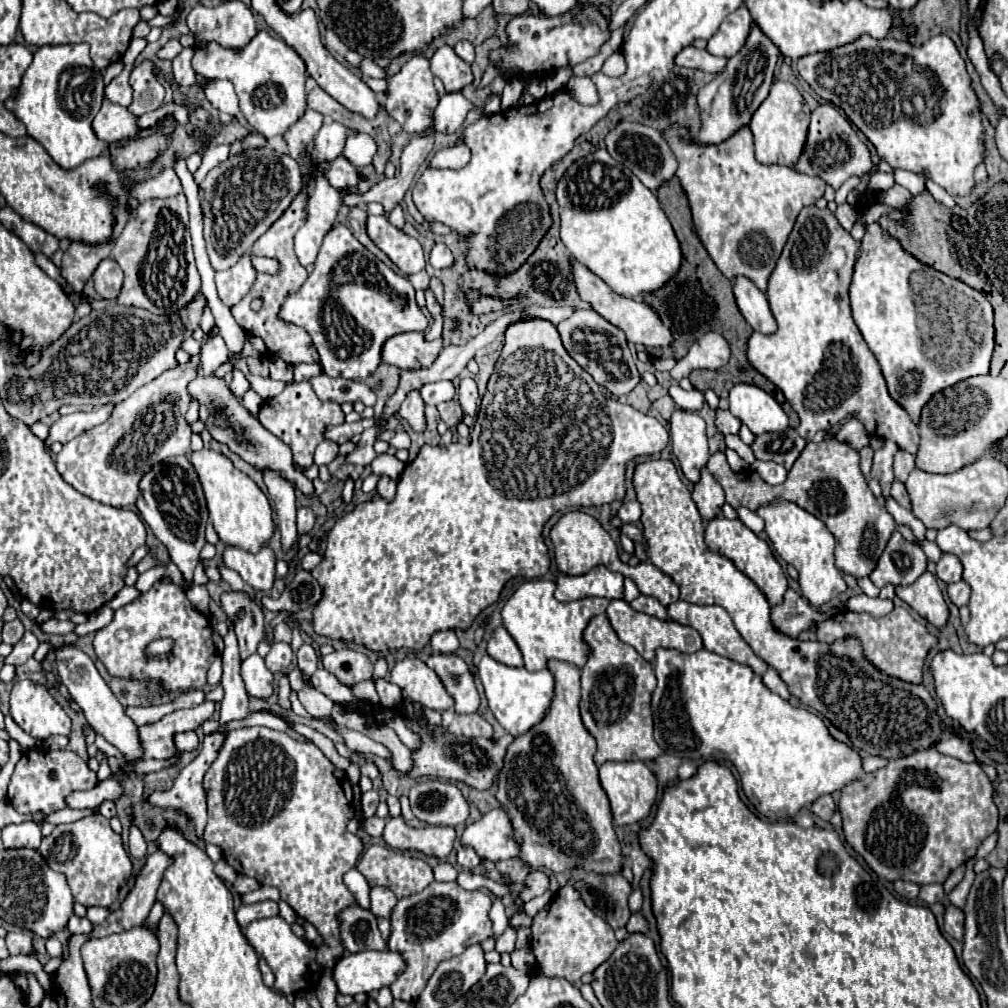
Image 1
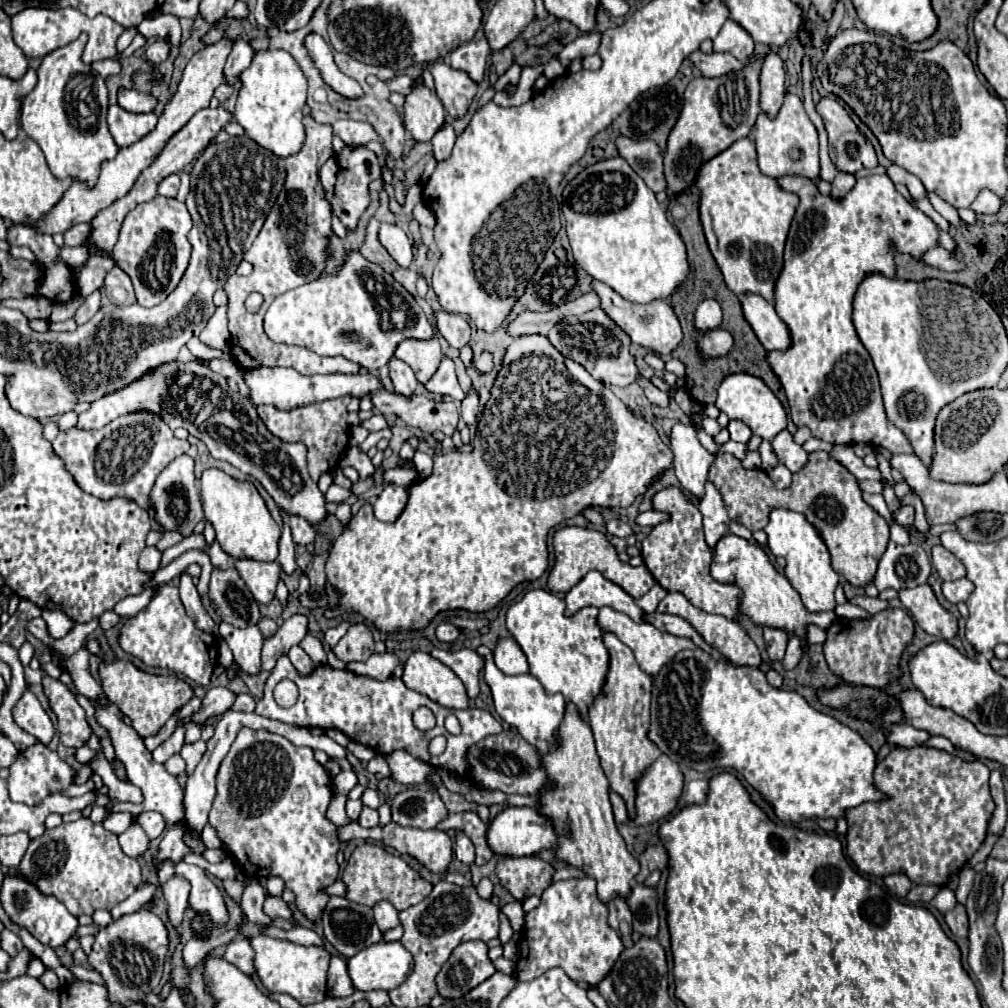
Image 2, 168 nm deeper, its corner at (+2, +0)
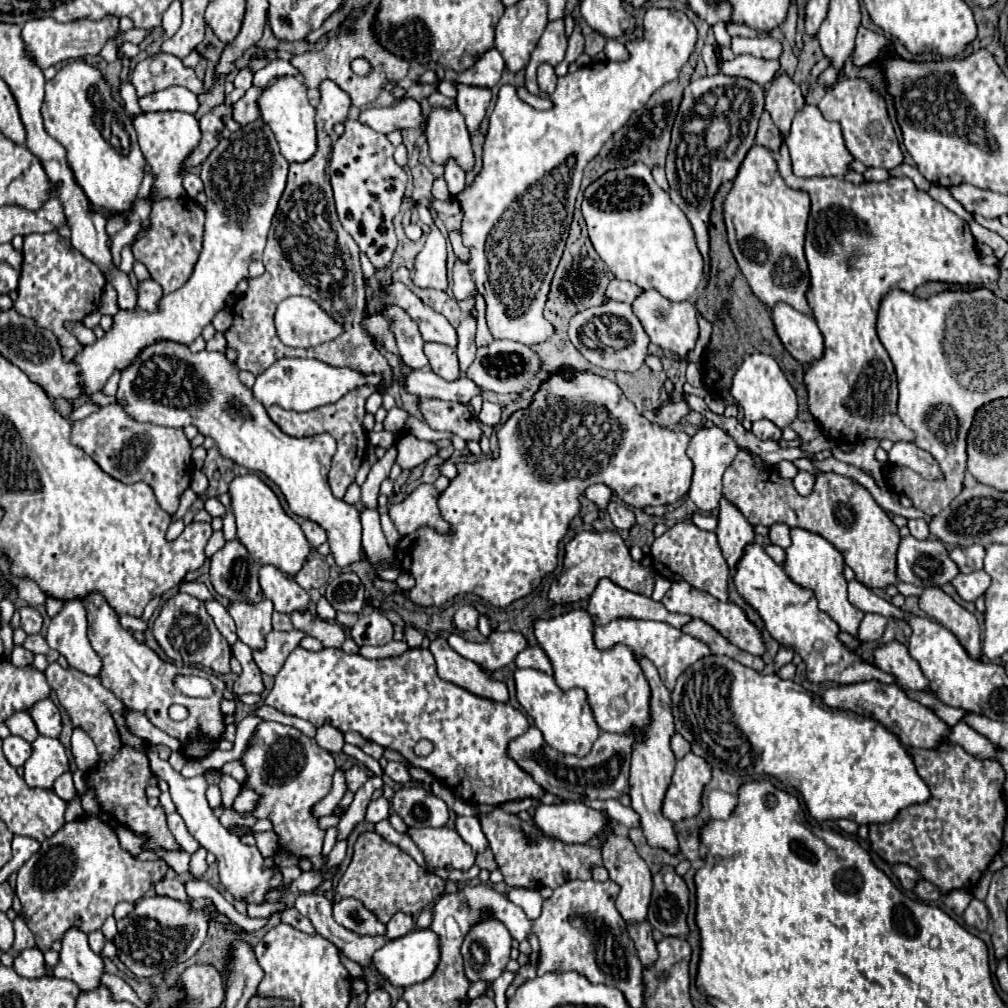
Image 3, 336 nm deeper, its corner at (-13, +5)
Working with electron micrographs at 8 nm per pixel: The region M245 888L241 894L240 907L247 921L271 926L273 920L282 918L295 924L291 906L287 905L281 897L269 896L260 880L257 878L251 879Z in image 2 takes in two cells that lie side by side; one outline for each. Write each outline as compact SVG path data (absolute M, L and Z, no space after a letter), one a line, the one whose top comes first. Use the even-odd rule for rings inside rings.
M254 878L245 888L240 899L240 907L244 912L244 917L252 923L271 926L273 920L268 918L263 911L265 896L268 895L265 886L262 886L260 880Z
M269 895L265 896L263 911L271 920L282 918L290 920L290 923L295 924L292 916L293 913L290 908L291 906L287 905L281 897L271 897Z

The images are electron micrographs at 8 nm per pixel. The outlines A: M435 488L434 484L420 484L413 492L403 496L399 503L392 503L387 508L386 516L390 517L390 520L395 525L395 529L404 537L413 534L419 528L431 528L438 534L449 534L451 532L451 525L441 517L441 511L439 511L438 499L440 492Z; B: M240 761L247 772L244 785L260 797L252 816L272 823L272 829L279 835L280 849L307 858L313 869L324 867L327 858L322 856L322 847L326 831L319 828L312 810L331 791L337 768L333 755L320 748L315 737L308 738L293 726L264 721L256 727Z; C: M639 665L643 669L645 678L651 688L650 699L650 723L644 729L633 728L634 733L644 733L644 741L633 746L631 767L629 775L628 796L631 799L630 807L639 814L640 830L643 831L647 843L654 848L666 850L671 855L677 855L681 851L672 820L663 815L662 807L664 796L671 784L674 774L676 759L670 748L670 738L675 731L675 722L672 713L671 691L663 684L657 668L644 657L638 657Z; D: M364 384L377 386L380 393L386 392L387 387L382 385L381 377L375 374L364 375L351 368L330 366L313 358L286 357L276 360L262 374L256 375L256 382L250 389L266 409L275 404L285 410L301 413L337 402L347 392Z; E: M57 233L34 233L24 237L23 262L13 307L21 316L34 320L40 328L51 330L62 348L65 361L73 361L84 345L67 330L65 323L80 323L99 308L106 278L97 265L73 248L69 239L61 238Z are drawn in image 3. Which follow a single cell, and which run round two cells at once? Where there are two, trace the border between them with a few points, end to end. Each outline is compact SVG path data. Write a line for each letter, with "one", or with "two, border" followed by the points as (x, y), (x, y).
A: one
B: one
C: one
D: one
E: one

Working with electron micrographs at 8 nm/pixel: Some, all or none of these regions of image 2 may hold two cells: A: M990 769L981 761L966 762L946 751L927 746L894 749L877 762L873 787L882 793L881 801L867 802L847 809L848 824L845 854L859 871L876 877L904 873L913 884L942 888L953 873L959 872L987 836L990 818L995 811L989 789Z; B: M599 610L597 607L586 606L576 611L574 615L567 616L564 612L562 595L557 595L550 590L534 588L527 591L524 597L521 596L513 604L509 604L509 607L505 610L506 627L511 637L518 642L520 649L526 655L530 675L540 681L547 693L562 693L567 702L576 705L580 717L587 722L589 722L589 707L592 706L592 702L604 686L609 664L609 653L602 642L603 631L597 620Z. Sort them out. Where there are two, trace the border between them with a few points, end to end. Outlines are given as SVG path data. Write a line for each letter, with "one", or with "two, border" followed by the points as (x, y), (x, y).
A: one
B: one

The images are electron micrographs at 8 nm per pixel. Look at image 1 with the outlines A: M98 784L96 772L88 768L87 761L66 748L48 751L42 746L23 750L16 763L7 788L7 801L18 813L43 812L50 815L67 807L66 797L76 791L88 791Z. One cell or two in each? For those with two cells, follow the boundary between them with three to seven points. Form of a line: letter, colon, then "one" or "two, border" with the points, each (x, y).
A: one

